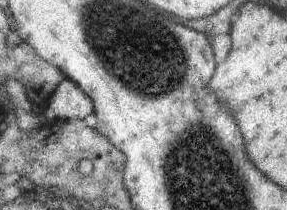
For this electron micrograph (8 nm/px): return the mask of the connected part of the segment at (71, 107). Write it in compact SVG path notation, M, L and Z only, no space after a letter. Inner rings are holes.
M65 78L56 88L52 100L45 103L46 118L48 121L56 120L86 120L94 116L94 102L86 96L82 89L72 78Z

